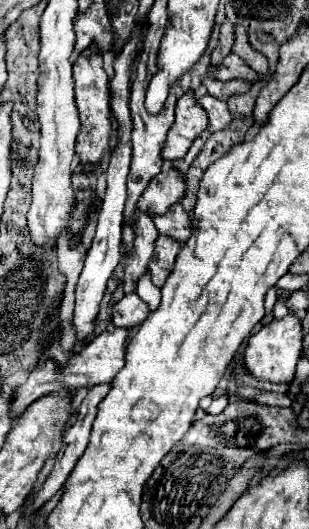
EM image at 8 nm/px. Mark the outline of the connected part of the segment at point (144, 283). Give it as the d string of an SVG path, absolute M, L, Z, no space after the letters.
M148 274L140 276L140 280L138 280L138 284L136 284L136 294L148 304L148 308L150 308L152 312L158 308L158 304L160 304L160 288L156 288L156 286L152 284L152 280L150 280Z

